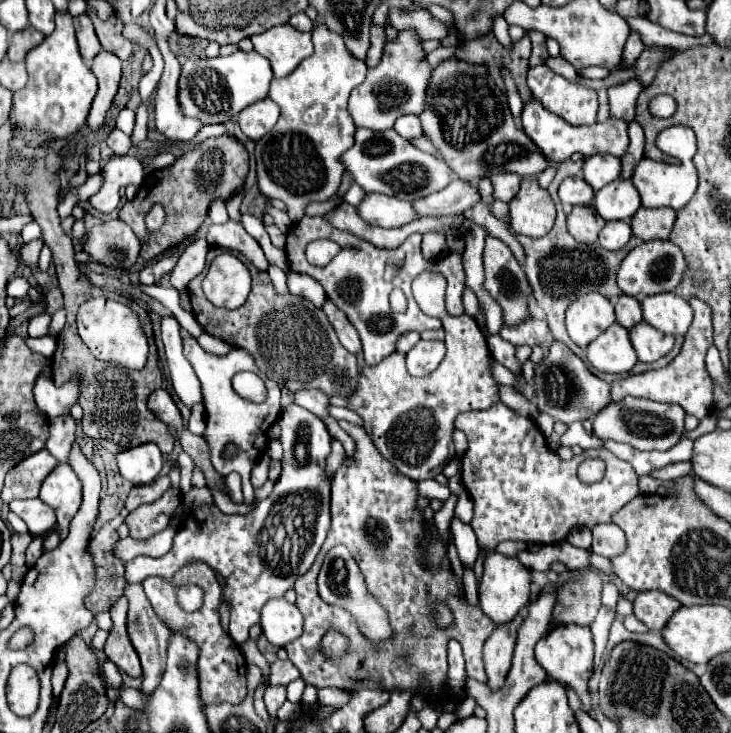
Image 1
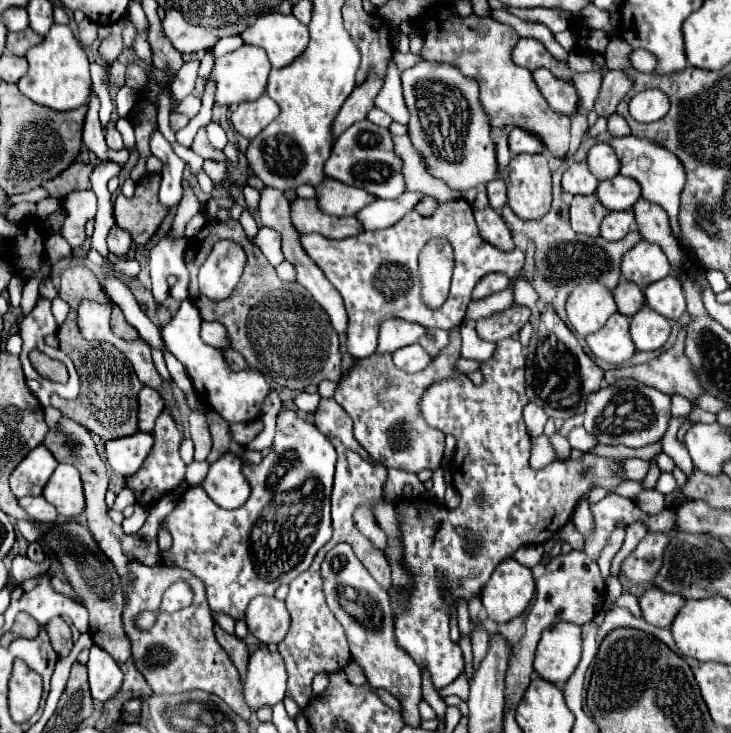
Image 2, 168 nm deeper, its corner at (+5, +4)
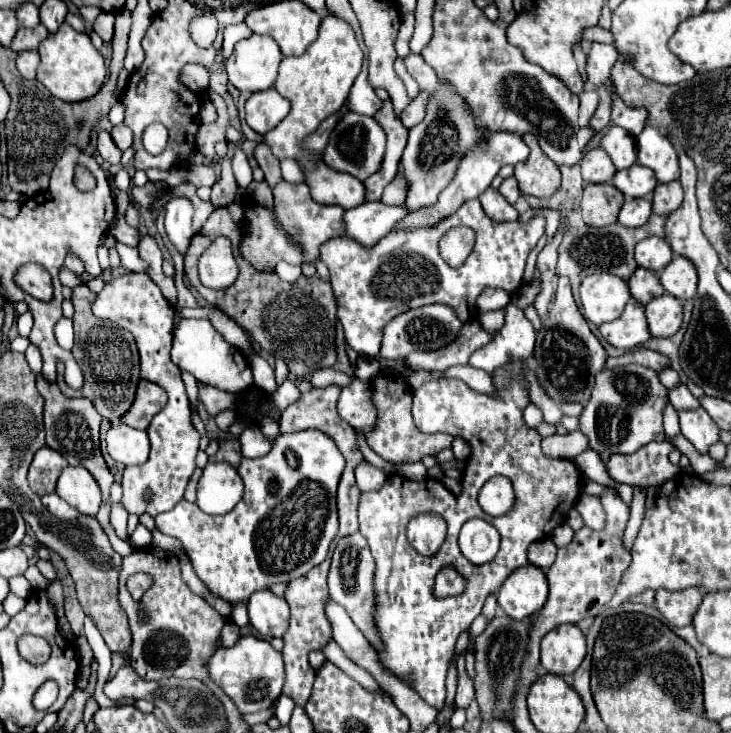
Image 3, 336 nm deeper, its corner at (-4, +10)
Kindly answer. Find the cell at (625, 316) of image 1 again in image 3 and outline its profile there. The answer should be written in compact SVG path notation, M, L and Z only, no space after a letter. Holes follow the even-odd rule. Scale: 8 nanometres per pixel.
M638 267L632 277L628 279L628 289L632 293L632 297L636 301L640 301L642 305L646 305L648 301L660 297L664 293L660 281L658 281L658 273L652 273L650 269Z

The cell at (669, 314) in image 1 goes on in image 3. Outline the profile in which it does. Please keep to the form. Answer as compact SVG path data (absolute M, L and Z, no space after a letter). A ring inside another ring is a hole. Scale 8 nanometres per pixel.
M674 257L666 269L666 287L664 291L680 301L688 301L696 293L696 269L684 257Z

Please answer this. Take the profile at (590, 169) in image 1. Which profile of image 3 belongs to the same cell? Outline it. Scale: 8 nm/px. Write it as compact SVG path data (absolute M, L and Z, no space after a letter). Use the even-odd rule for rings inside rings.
M610 127L600 143L600 149L612 159L616 169L624 169L636 163L636 143L634 137L620 129L620 127Z

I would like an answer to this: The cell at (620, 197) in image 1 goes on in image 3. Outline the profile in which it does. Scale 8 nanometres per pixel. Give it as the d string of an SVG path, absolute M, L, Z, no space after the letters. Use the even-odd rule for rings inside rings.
M634 163L628 169L616 171L612 185L624 193L624 197L646 197L656 187L656 175L652 169Z

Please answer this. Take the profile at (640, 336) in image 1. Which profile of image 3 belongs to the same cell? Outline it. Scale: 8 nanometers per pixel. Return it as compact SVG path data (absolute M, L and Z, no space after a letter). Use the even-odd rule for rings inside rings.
M664 293L646 305L646 319L652 337L670 337L682 325L682 303Z

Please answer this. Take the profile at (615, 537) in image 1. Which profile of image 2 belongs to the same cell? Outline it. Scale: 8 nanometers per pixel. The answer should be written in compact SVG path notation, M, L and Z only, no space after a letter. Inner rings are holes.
M579 501L577 507L575 507L575 513L571 517L573 525L583 533L583 535L589 535L593 531L593 515L589 511L589 503L585 501Z

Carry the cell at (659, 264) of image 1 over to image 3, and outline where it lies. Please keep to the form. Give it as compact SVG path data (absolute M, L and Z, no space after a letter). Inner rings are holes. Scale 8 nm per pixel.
M648 237L636 245L636 263L638 267L644 265L658 265L658 267L644 267L660 273L672 261L672 249L662 237Z

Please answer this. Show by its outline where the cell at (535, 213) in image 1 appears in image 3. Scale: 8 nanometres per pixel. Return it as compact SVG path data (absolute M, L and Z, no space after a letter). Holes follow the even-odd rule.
M524 133L524 143L530 147L528 159L514 165L514 177L518 179L522 195L534 197L552 197L560 187L560 171L558 165L548 159L548 155L540 149L536 137L532 133Z

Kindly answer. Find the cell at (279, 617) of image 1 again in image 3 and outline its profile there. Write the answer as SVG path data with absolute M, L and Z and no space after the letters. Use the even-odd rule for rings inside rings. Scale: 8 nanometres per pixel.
M256 591L248 601L248 617L258 633L266 639L282 637L288 629L290 607L288 601L276 597L272 591Z

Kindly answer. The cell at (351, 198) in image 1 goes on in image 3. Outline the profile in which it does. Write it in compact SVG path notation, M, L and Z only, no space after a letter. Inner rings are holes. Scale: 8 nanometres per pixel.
M282 161L280 167L282 167L282 175L284 175L286 181L290 181L290 183L306 183L306 177L304 177L302 169L298 169L296 161Z

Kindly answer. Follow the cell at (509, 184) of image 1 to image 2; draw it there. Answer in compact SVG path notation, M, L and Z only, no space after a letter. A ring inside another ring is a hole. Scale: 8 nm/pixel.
M501 177L489 181L489 183L487 183L487 195L489 195L489 205L495 207L495 211L501 211L501 207L507 203L505 181L503 181Z

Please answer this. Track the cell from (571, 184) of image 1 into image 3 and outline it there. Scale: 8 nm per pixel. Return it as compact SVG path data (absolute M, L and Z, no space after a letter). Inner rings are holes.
M602 149L588 151L582 157L580 165L582 165L582 179L586 183L610 183L616 173L610 157L604 155Z

